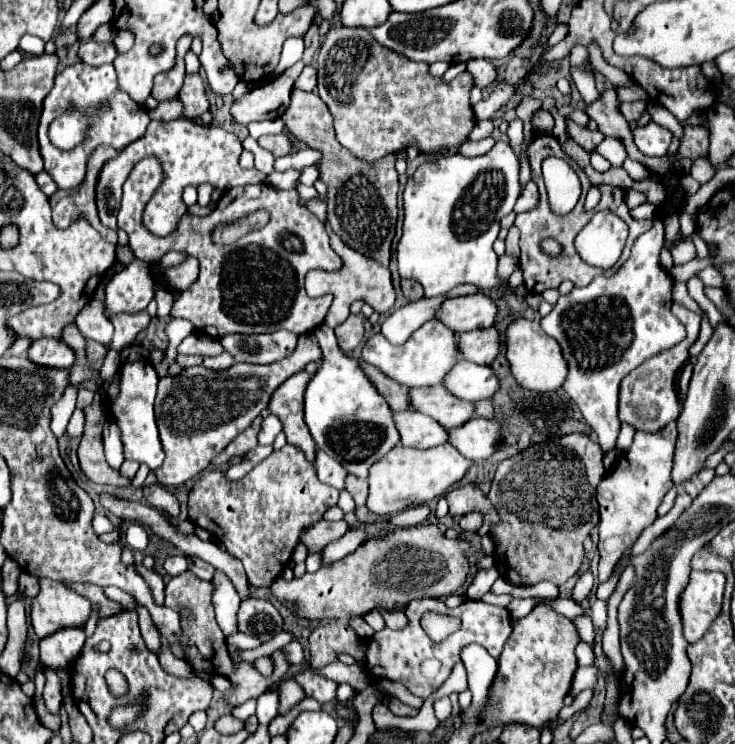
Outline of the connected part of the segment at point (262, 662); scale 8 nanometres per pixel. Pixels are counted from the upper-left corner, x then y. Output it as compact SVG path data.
M262 656L262 658L258 658L258 660L254 662L254 668L256 668L262 676L270 676L272 670L274 670L274 662L272 662L270 656Z

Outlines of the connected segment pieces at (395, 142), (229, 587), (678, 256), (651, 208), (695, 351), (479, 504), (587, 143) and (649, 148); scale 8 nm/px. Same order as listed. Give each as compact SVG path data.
M332 28L319 49L317 68L317 93L334 116L338 142L366 162L374 162L386 154L400 152L408 144L416 144L420 152L430 154L442 146L460 146L466 142L470 130L476 124L470 106L470 90L474 86L472 74L462 72L450 84L444 84L440 78L428 74L428 64L406 62L406 58L398 58L398 54L392 50L378 46L378 42L374 42L374 38L370 38L364 28Z
M220 570L214 572L214 578L210 582L214 586L212 604L214 604L216 620L218 620L220 628L222 628L222 632L224 634L238 632L238 628L236 628L236 612L238 612L238 606L240 606L242 600L238 598L238 592L236 592L234 584Z
M692 236L682 238L670 252L672 252L672 258L674 258L676 264L684 264L684 262L692 260L692 258L696 256L696 254L692 252Z
M646 202L646 204L638 206L638 208L634 208L632 214L634 214L634 218L650 218L650 220L652 220L652 218L658 214L658 206Z
M702 316L702 326L700 326L700 336L698 336L698 340L694 342L694 346L690 348L690 354L692 356L698 356L700 352L702 352L702 348L706 346L706 342L710 340L712 336L712 326L710 326L710 322L708 322L708 316Z
M468 484L464 488L452 490L446 494L448 500L448 514L450 516L466 516L474 510L484 512L486 514L486 522L480 528L480 534L488 534L490 526L494 524L494 506L490 506L490 502L486 502L486 494L480 492L480 488Z
M566 118L566 128L568 128L568 134L570 134L570 138L576 142L576 144L580 144L586 152L590 152L594 146L598 146L602 140L604 140L604 134L602 132L592 132L592 130L588 130L588 128L582 128L582 126L578 126L578 124L574 124L570 118Z
M656 122L634 128L634 142L646 156L666 156L674 134Z

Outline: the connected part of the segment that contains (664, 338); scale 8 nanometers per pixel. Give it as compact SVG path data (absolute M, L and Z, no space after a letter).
M654 218L654 226L634 240L630 258L614 276L598 276L588 286L560 296L552 312L542 318L542 330L560 342L570 366L564 390L598 434L602 450L614 448L620 432L618 388L622 378L650 356L686 338L686 328L670 312L674 278L660 264L662 246L662 220Z

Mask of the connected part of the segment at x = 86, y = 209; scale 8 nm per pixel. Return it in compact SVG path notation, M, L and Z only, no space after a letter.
M100 146L90 156L88 174L86 174L82 186L72 188L72 190L56 190L56 194L50 196L52 222L54 222L56 228L68 228L78 216L86 216L88 222L100 232L100 236L104 240L108 240L110 244L116 244L116 240L118 240L116 232L100 224L98 210L96 210L96 182L98 182L98 174L100 174L102 166L114 156L118 156L116 148Z

